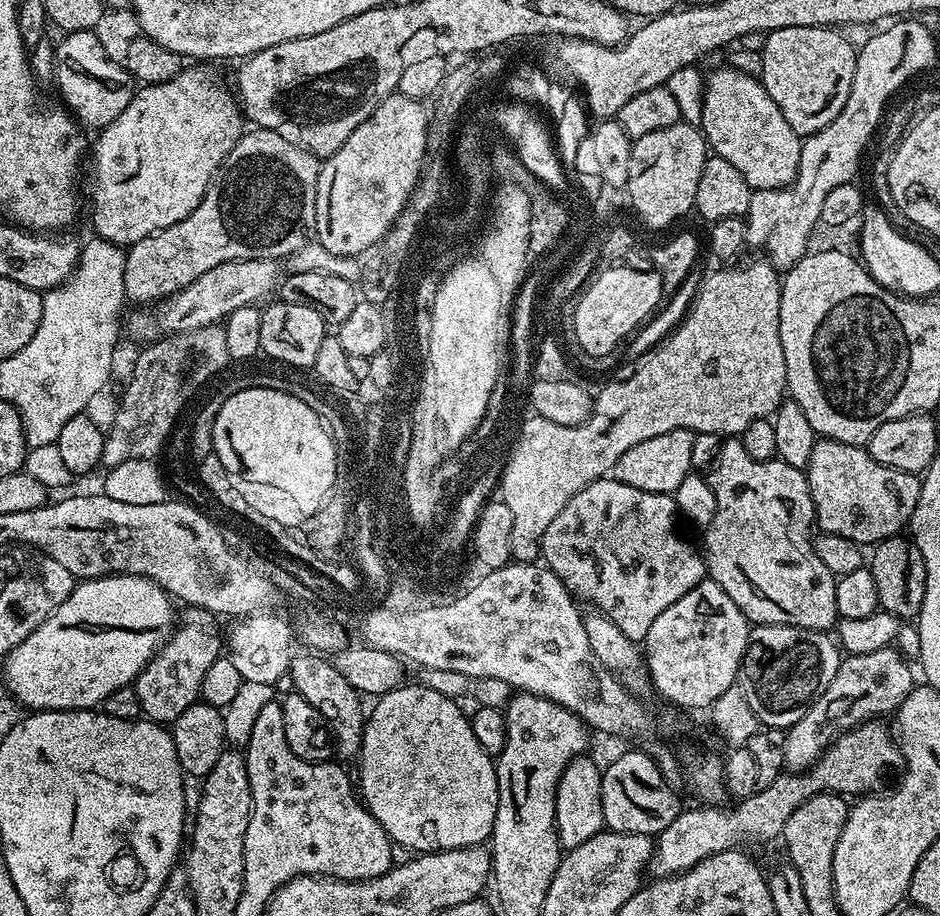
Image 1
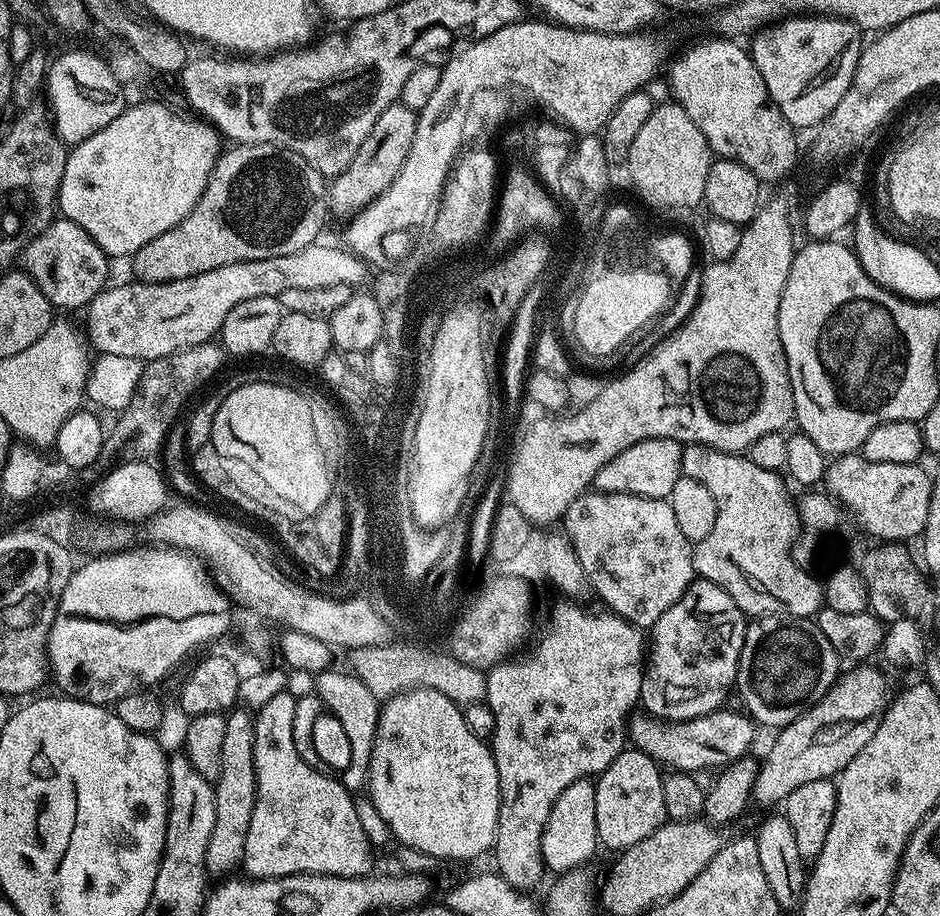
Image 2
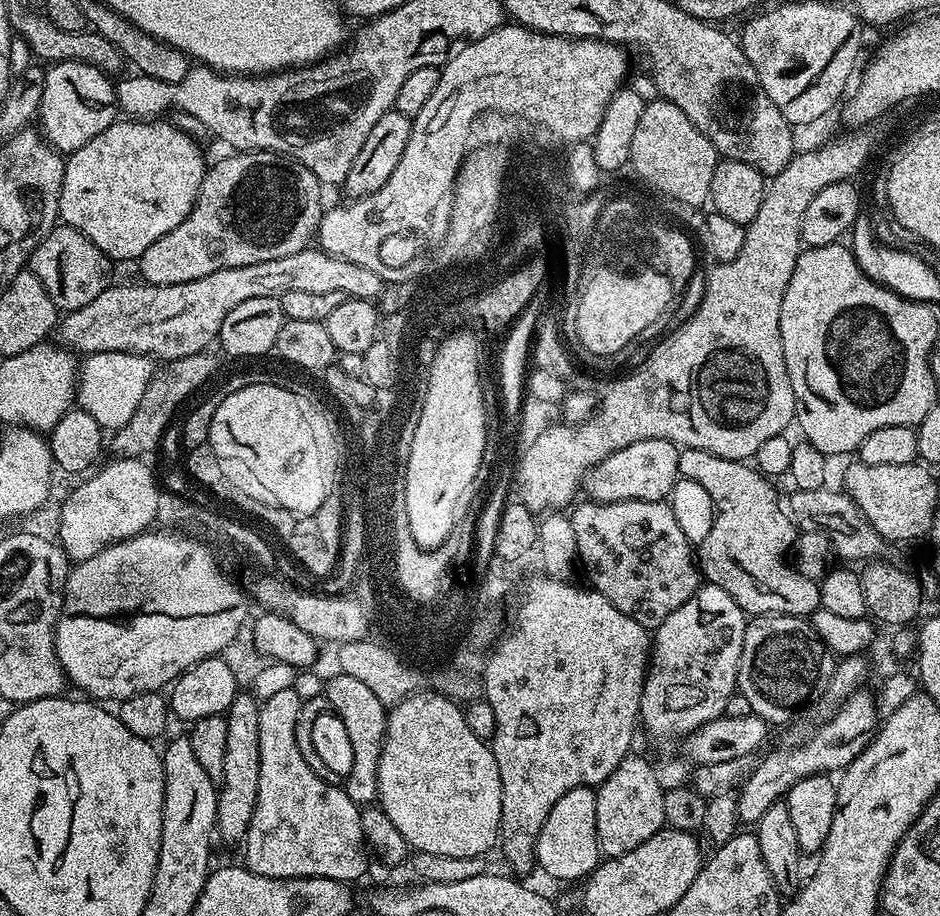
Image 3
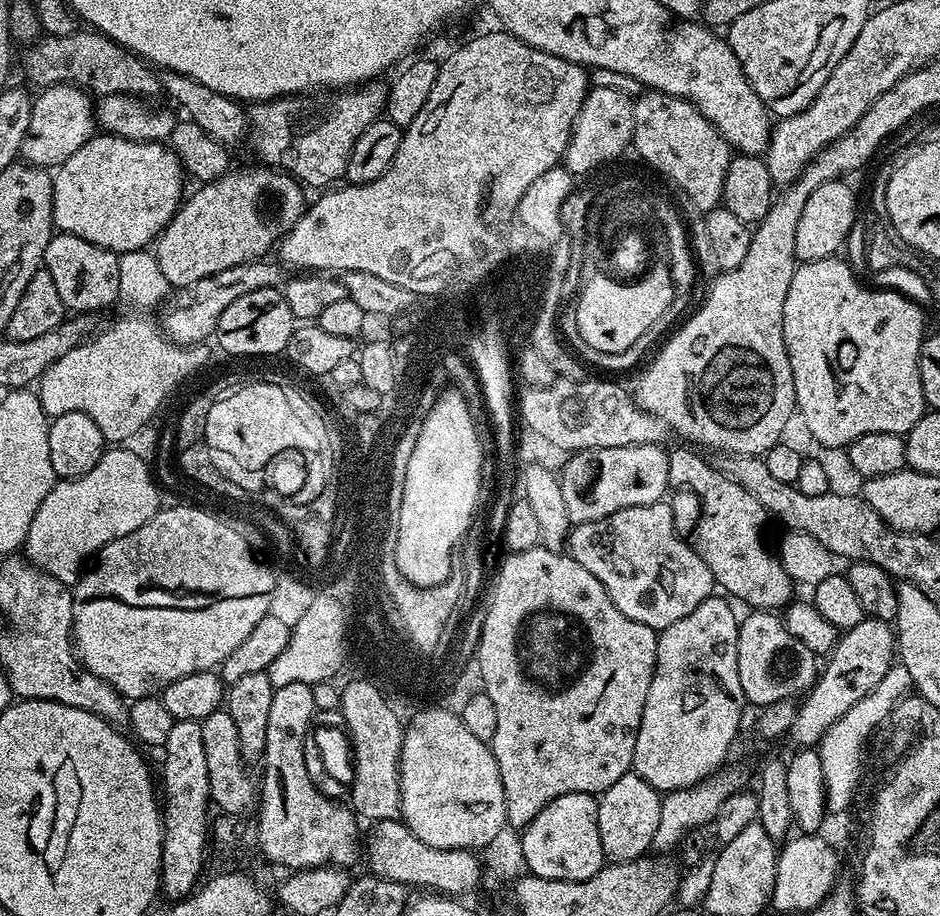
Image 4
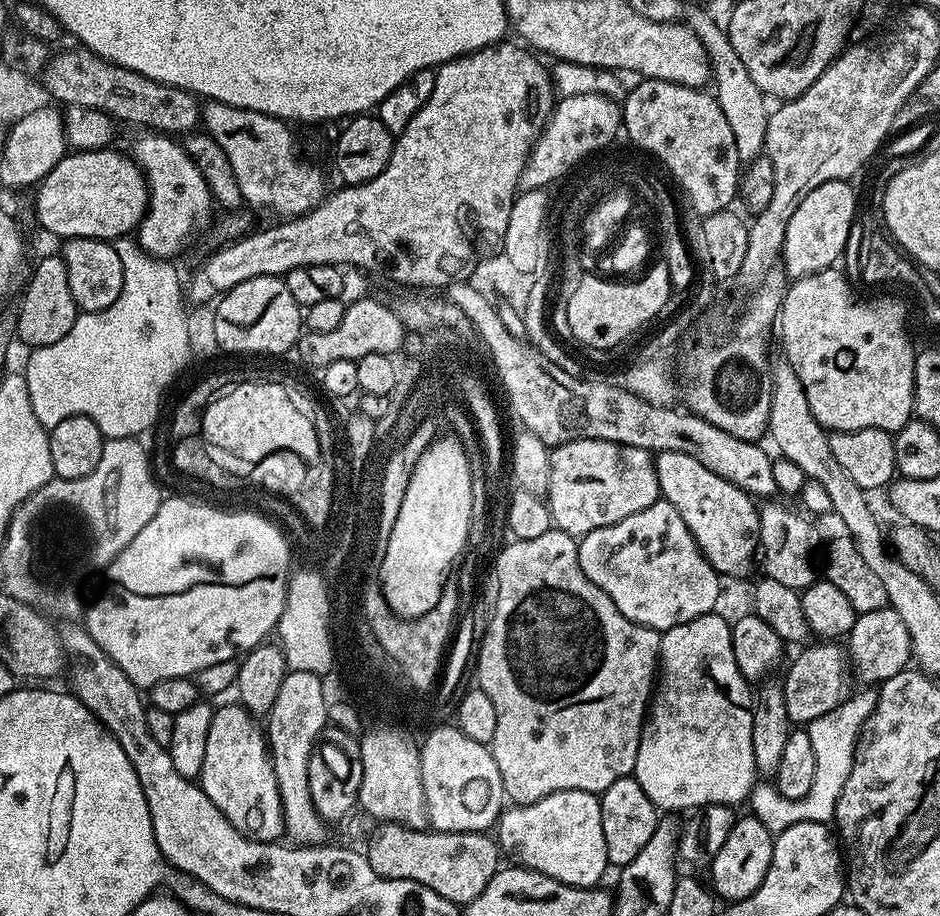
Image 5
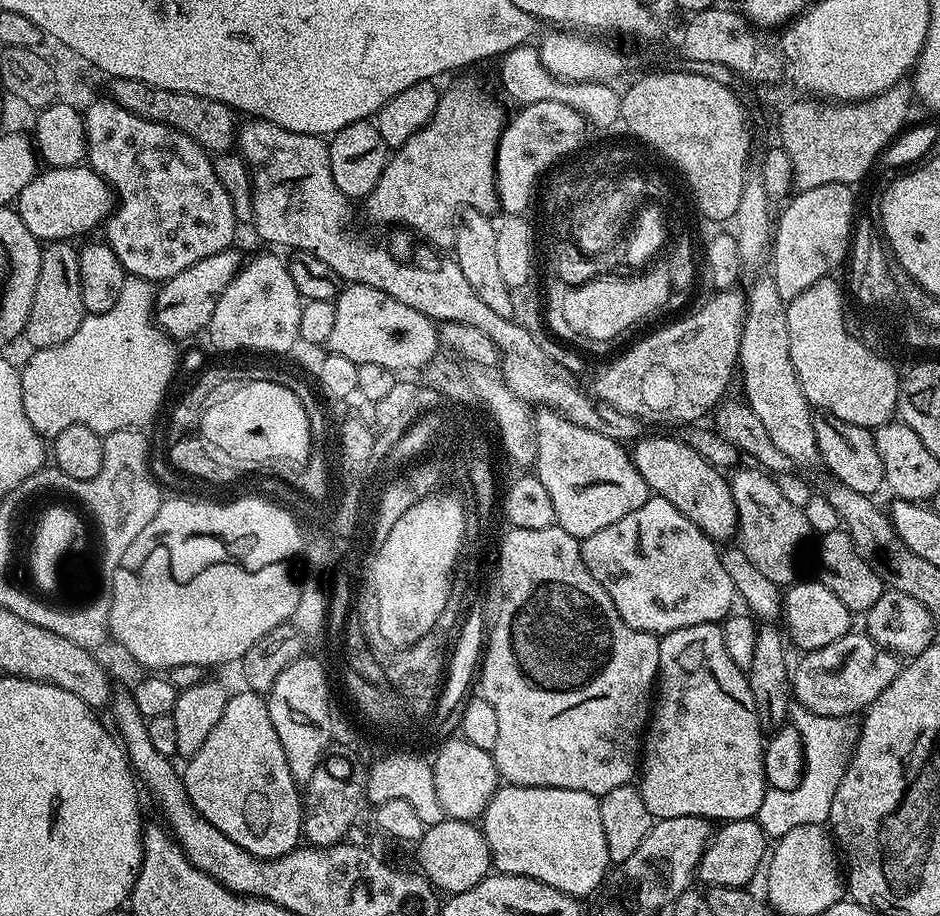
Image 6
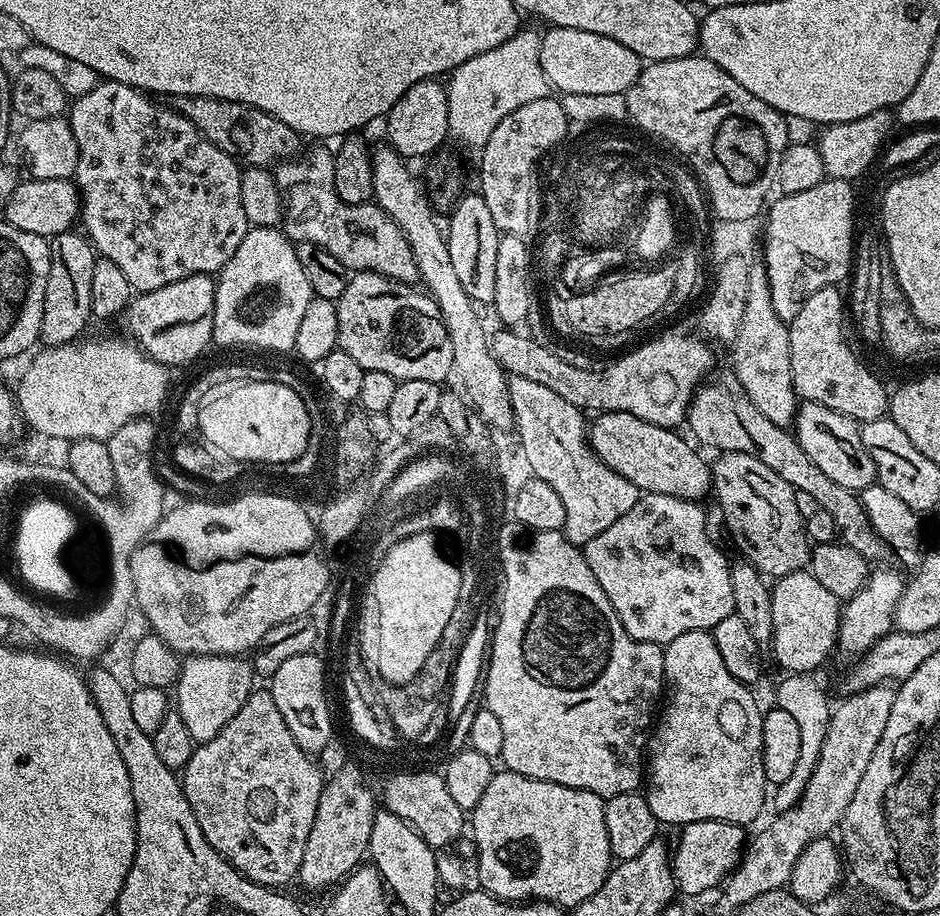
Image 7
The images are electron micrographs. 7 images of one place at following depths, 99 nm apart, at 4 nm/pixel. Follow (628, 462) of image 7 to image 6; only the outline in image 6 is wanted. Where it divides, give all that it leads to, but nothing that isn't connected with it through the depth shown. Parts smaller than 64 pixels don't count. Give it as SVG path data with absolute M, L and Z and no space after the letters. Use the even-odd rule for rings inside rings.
M647 436L631 445L630 455L632 465L638 474L642 474L649 490L682 510L682 514L686 514L686 518L690 518L690 522L694 522L694 526L701 528L711 540L731 541L737 535L736 507L725 473L706 462L706 458L702 458L702 454L695 452L691 444L683 439Z

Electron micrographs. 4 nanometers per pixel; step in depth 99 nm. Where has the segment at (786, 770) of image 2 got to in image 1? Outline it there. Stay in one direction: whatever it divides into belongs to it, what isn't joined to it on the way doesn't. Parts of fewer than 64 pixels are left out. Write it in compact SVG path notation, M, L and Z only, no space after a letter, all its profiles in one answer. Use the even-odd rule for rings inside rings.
M892 646L866 654L845 655L838 666L838 674L834 674L834 682L826 686L824 693L812 703L810 710L806 710L806 714L802 714L797 724L787 729L783 737L785 765L792 770L807 770L828 749L828 745L837 740L842 733L850 731L858 724L865 724L868 720L887 717L887 712L888 715L895 713L900 703L912 693L914 679L912 680L911 666L913 668L903 653Z

